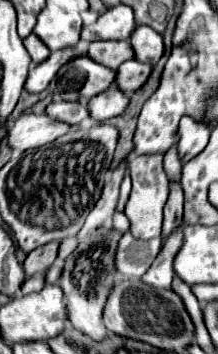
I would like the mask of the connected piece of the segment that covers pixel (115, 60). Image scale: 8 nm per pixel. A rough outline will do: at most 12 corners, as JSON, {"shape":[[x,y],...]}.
{"shape":[[95,41],[93,61],[117,69],[135,51],[129,41]]}

